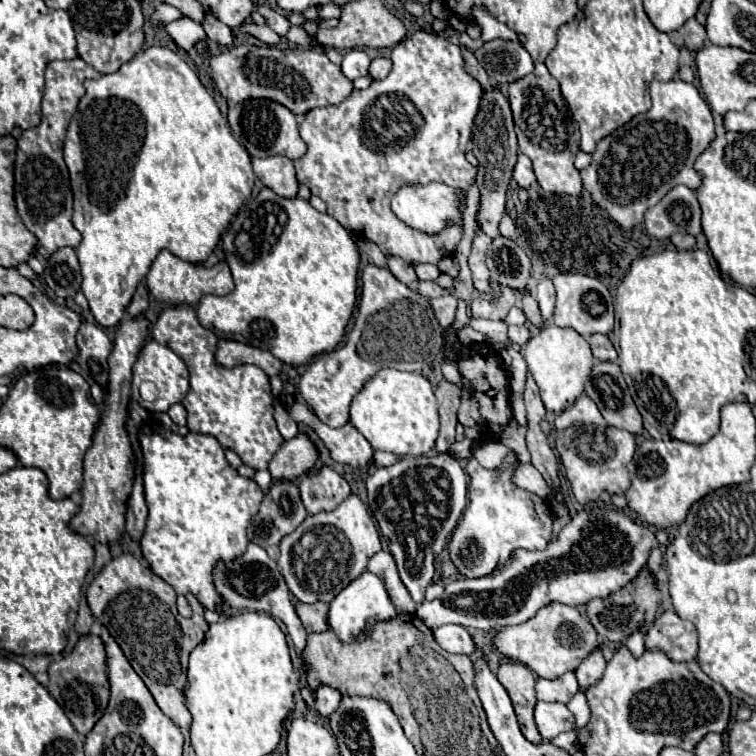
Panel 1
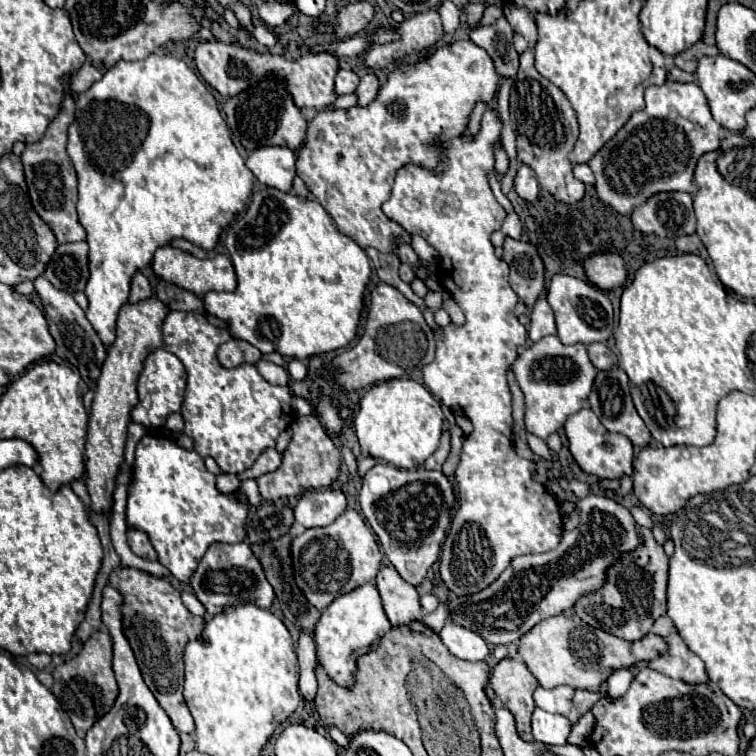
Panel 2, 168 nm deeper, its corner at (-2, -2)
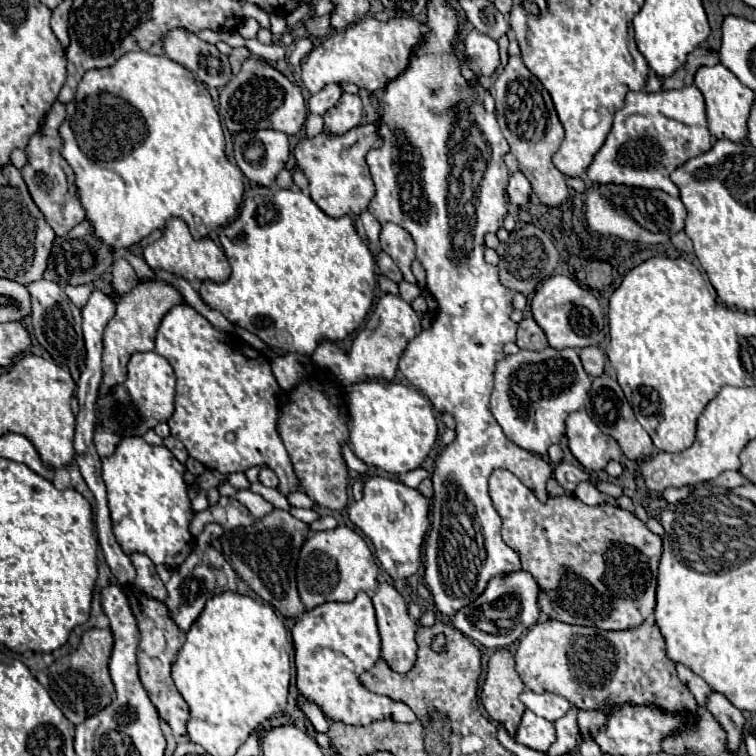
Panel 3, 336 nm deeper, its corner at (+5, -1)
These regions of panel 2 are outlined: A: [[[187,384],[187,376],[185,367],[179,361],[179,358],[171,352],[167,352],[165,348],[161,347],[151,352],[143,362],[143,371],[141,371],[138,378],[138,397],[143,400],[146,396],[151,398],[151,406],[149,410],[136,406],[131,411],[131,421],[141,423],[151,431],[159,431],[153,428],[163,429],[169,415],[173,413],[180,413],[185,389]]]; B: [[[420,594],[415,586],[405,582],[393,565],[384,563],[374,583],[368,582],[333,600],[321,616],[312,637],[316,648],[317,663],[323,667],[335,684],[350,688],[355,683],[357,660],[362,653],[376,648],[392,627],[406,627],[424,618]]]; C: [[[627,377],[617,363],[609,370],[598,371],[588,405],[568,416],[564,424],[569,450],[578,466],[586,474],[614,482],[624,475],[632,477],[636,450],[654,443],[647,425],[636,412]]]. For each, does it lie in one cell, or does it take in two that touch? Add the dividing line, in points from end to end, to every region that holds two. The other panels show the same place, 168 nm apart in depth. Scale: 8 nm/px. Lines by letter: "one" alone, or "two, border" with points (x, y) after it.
A: one
B: two, border (374, 583), (380, 596), (382, 609), (391, 627)
C: two, border (587, 405), (604, 427), (610, 431), (622, 433), (631, 442), (635, 450)

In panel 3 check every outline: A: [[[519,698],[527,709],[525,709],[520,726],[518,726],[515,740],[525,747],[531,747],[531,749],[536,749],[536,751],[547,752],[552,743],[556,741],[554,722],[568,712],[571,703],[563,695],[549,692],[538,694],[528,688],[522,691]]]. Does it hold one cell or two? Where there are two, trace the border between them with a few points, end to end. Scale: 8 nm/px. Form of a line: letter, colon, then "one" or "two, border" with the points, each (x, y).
A: two, border (527, 709), (540, 716), (553, 722)

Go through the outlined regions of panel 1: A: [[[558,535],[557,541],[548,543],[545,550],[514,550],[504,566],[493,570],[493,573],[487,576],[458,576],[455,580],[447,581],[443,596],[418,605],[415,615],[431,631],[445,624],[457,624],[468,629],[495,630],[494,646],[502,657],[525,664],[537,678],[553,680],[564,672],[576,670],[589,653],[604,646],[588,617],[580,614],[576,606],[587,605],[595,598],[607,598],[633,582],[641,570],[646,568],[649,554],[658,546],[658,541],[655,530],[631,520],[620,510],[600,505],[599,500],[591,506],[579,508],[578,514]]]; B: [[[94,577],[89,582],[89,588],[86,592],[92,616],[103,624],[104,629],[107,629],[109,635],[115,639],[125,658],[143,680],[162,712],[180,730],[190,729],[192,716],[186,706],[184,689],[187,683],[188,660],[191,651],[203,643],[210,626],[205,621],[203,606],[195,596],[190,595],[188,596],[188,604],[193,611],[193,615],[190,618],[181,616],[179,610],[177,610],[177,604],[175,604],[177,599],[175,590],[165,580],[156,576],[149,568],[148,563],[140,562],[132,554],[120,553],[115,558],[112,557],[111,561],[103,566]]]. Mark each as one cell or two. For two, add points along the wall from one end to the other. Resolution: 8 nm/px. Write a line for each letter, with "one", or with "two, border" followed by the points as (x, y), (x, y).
A: two, border (575, 607), (551, 601), (527, 620), (505, 625), (495, 631)
B: one

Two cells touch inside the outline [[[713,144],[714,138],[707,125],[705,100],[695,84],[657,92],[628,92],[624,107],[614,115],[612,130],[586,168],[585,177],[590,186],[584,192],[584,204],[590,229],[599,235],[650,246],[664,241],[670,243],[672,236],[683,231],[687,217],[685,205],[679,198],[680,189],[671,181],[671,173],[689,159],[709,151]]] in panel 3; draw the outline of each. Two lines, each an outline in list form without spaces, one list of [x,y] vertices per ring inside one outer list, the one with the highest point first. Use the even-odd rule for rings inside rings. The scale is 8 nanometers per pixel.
[[[695,84],[657,92],[632,90],[626,95],[624,107],[616,111],[604,144],[586,168],[586,181],[590,185],[659,189],[679,197],[680,189],[671,181],[671,173],[689,159],[709,151],[713,144],[705,100]]]
[[[593,184],[584,192],[584,204],[588,226],[595,233],[650,246],[670,243],[672,236],[683,231],[687,217],[682,200],[659,189]]]

